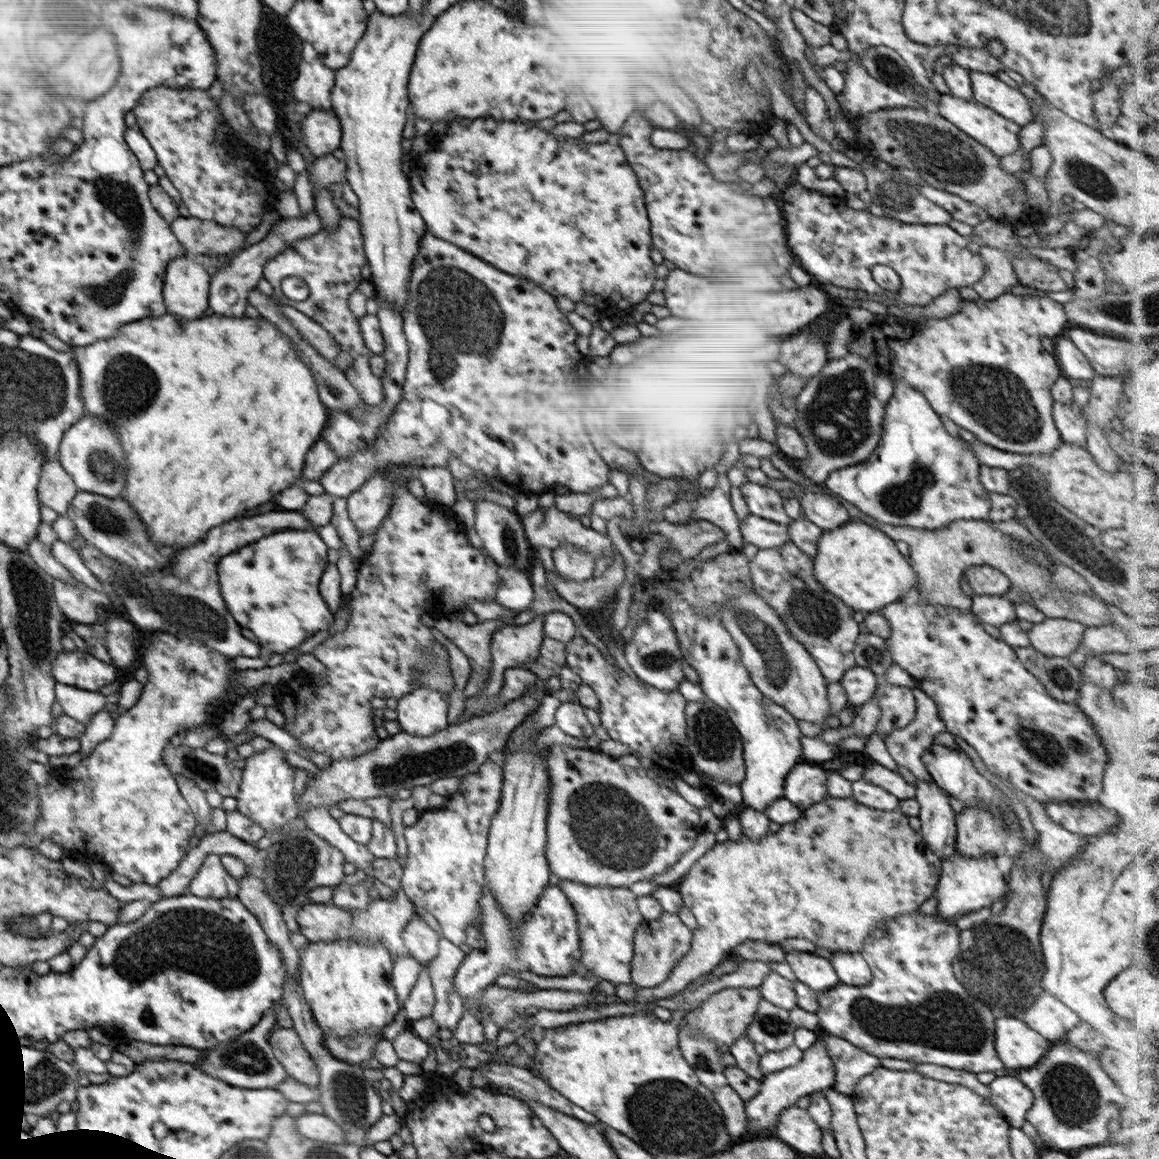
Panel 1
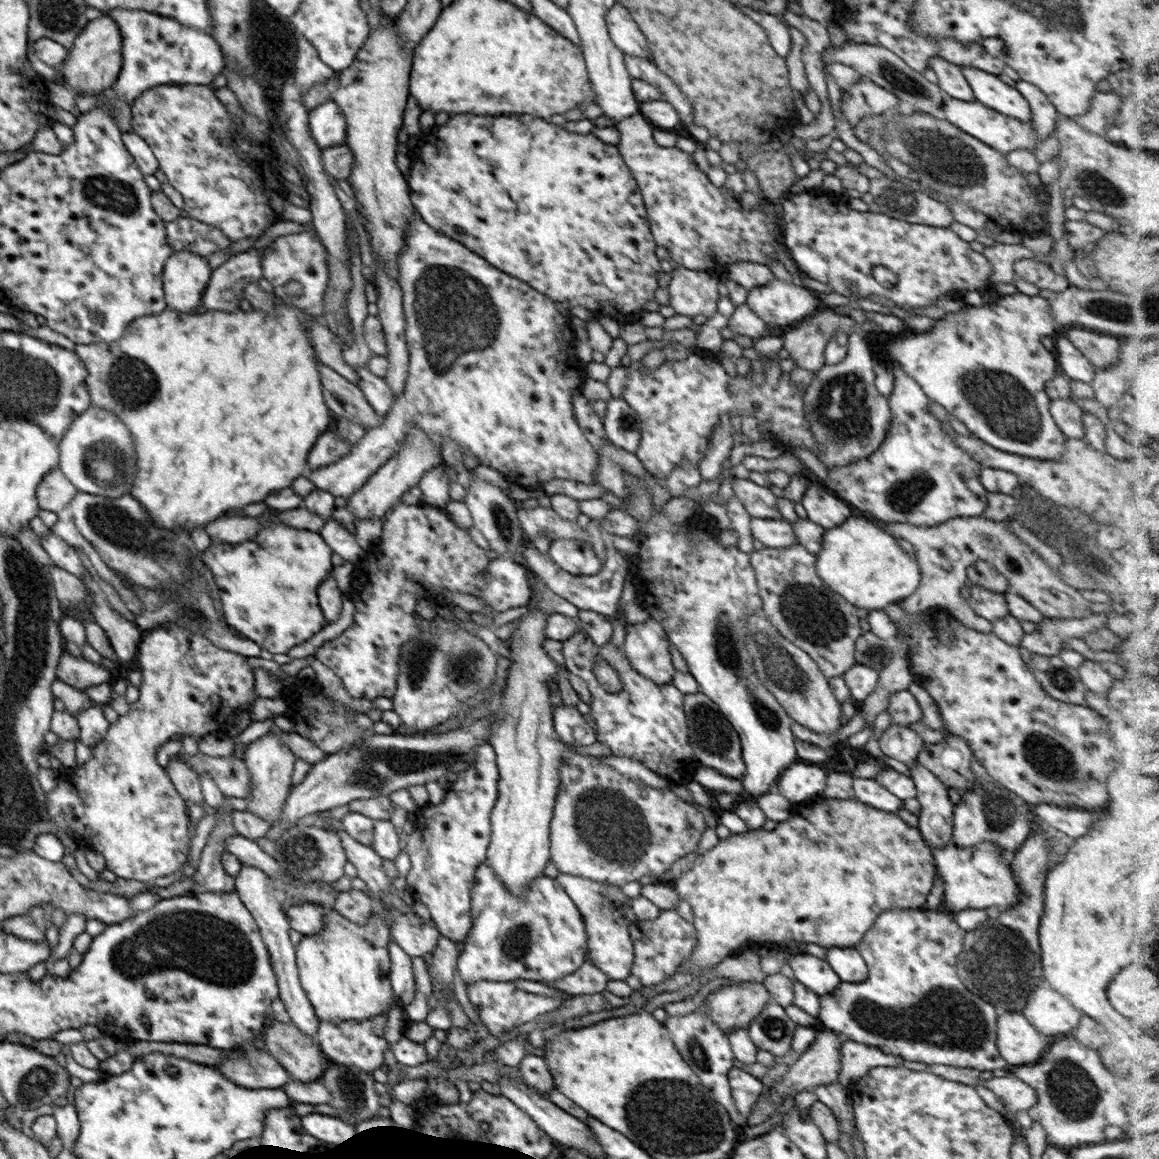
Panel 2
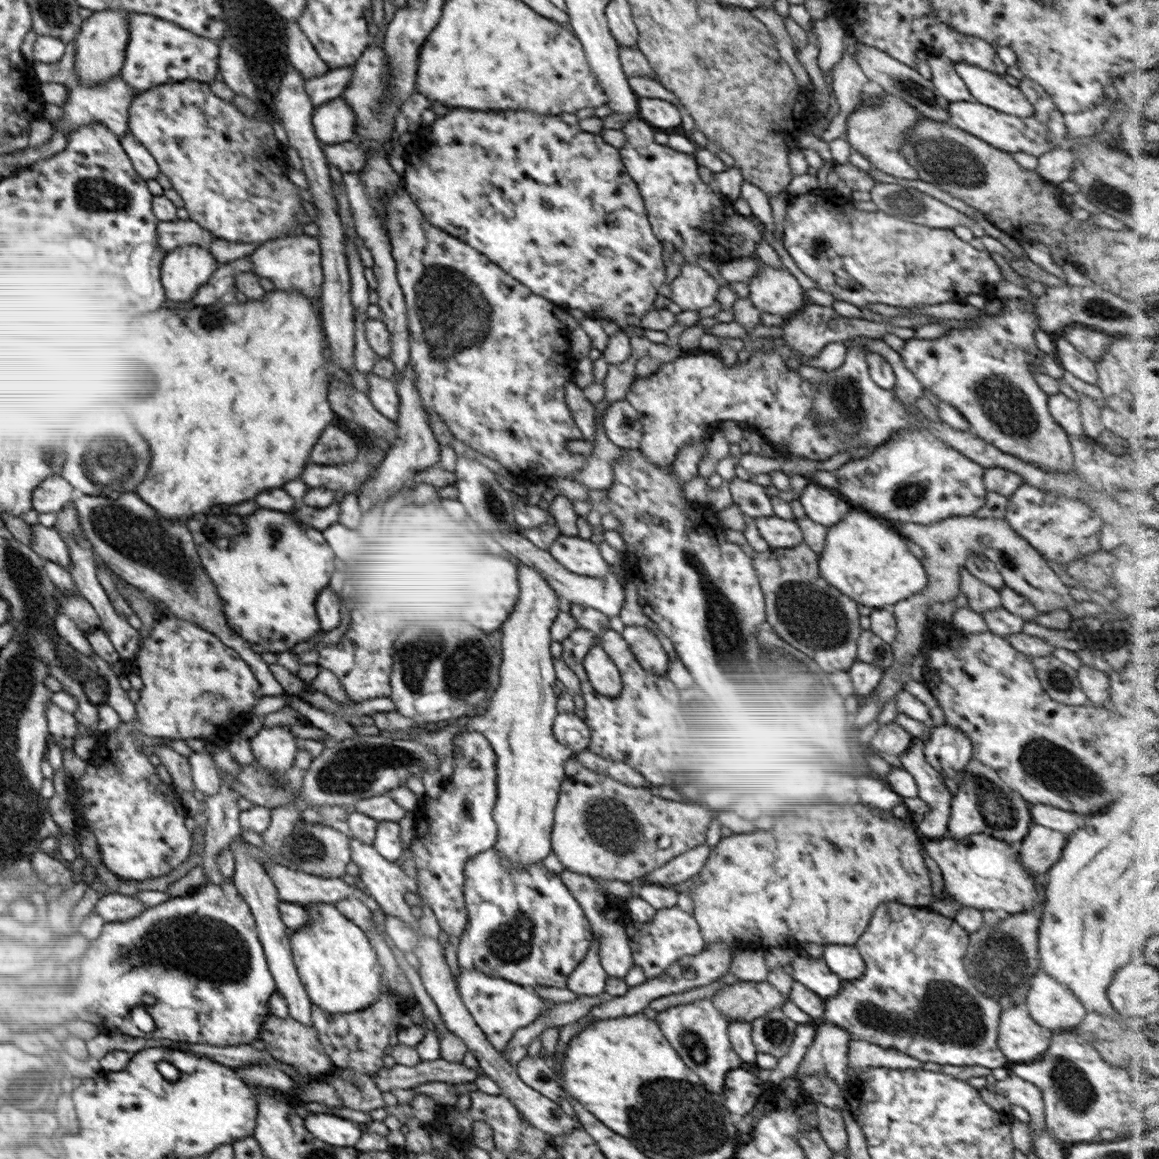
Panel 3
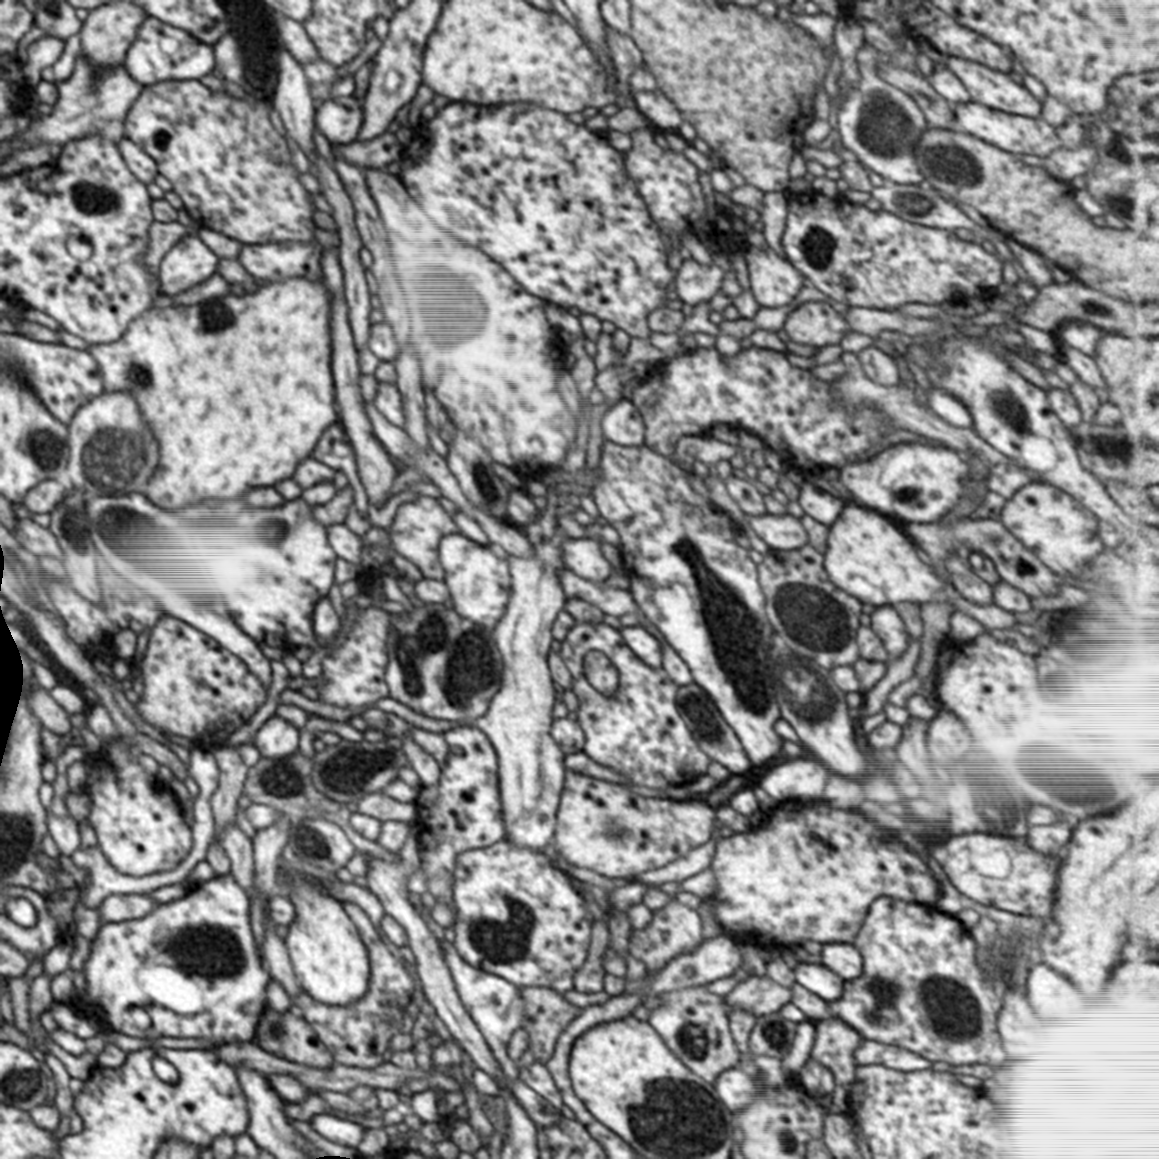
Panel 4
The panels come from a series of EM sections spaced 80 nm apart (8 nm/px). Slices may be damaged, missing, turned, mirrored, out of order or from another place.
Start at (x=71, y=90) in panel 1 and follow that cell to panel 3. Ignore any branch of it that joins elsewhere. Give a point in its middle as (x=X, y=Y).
(x=101, y=42)

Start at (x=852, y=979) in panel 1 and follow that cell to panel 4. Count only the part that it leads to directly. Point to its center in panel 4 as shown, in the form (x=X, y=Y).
(x=844, y=959)

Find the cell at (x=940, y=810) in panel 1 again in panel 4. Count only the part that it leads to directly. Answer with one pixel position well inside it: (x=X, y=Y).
(x=912, y=752)

